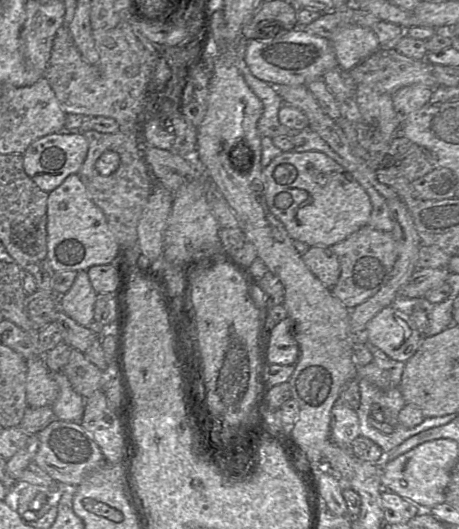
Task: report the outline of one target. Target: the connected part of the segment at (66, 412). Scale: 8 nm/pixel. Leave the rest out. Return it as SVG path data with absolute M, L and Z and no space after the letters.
M50 371L50 375L59 386L59 396L51 406L57 420L81 424L86 398L74 391L62 372Z

